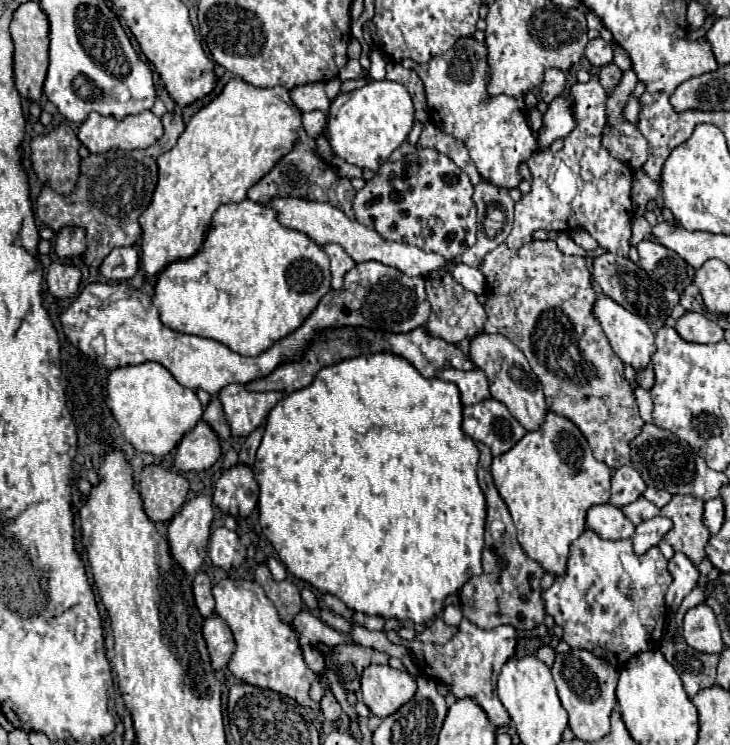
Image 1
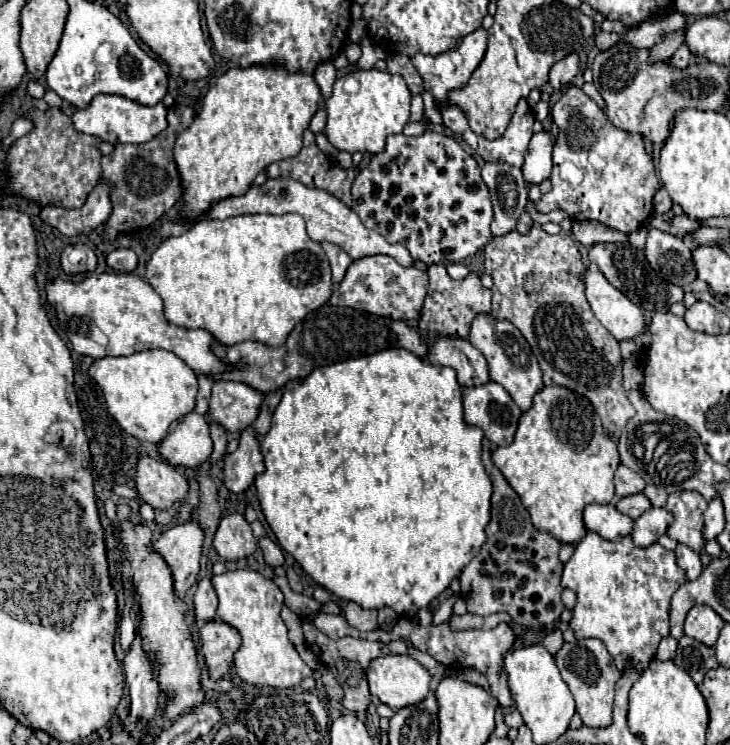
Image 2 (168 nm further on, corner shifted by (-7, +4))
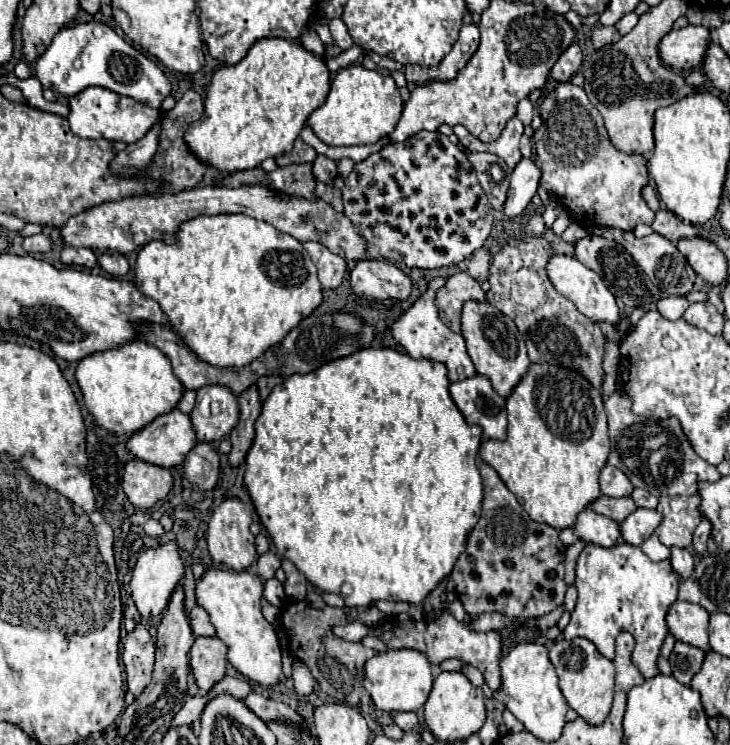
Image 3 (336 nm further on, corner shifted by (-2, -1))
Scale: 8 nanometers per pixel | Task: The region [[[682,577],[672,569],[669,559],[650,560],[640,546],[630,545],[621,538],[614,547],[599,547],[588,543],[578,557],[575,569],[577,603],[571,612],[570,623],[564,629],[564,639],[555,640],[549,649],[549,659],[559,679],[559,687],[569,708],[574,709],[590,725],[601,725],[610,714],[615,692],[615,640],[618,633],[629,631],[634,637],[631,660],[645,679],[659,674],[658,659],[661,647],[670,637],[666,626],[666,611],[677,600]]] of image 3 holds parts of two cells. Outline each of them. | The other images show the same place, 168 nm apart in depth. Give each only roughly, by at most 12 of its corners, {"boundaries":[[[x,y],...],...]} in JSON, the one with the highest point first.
{"boundaries":[[[622,538],[588,543],[563,631],[659,674],[682,577]],[[589,639],[555,640],[549,659],[569,708],[610,714],[615,666]]]}

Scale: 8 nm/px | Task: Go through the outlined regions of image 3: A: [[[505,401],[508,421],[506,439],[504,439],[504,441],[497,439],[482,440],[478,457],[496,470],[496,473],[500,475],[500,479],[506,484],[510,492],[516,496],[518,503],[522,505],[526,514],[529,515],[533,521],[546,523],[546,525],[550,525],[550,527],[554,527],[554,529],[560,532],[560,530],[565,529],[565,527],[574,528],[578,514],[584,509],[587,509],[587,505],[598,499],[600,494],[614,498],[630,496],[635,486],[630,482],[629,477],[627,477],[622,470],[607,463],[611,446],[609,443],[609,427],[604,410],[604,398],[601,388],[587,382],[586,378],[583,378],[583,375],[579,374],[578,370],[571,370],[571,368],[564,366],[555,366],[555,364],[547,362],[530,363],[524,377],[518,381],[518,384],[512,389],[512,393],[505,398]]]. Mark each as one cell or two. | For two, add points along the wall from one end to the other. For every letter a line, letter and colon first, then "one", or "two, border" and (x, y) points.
A: two, border (606, 461), (598, 473), (599, 491), (601, 493)

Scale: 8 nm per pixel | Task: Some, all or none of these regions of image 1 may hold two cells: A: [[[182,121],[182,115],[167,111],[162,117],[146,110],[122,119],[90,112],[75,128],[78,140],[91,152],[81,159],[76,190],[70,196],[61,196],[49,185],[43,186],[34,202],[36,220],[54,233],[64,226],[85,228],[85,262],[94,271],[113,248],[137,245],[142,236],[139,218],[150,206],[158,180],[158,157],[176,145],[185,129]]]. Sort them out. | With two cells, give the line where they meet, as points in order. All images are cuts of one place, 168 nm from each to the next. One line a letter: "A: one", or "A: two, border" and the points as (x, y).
A: two, border (161, 117), (163, 133), (151, 145), (91, 153)

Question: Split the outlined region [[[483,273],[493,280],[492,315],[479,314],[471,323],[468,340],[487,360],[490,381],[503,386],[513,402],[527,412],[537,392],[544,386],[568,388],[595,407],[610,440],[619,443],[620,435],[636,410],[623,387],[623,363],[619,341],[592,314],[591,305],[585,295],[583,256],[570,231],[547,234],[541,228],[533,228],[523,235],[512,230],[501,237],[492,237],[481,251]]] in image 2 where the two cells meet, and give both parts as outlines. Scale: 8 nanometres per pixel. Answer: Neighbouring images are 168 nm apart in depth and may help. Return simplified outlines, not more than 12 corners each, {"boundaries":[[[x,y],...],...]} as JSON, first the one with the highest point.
{"boundaries":[[[570,231],[492,237],[492,316],[544,386],[595,407],[610,440],[636,410],[619,341],[592,314]],[[479,314],[468,340],[490,381],[521,411],[544,383],[539,361],[508,320]]]}

